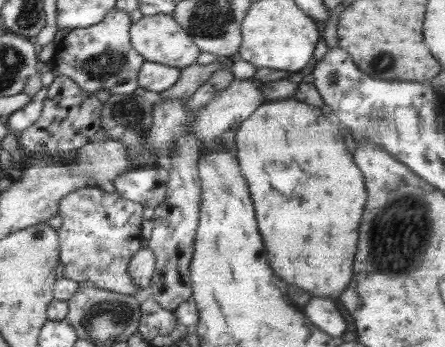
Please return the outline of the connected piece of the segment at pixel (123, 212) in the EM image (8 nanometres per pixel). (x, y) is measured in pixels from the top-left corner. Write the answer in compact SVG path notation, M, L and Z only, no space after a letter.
M98 186L82 188L60 199L59 215L62 225L59 230L62 242L60 261L64 264L64 277L78 282L90 282L96 288L104 288L120 294L141 294L128 274L129 262L142 249L140 243L142 210L144 205L112 194Z

